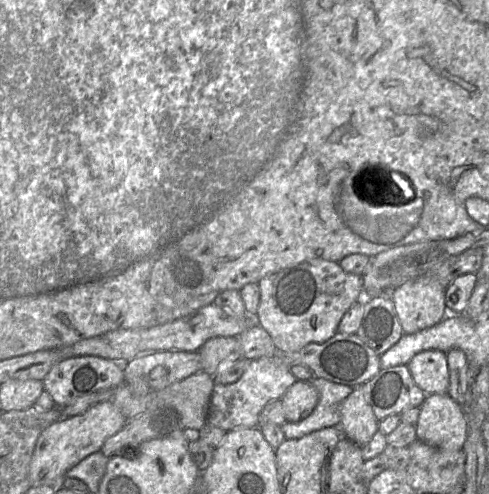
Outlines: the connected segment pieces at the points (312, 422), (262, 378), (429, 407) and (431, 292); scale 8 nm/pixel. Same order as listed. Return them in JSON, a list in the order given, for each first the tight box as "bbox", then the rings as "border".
[{"bbox":[280,377,353,439],"border":[[[313,377],[309,381],[318,391],[319,400],[310,415],[297,421],[285,421],[280,425],[286,439],[303,437],[313,431],[333,427],[341,421],[339,405],[353,391],[348,385]]]},{"bbox":[207,356,296,432],"border":[[[276,356],[251,360],[236,382],[215,383],[208,406],[207,422],[226,432],[236,428],[258,427],[259,415],[264,406],[271,401],[281,399],[296,381],[289,367],[280,362]]]},{"bbox":[416,393,468,451],"border":[[[447,393],[426,396],[416,424],[417,439],[440,450],[458,451],[467,433],[468,419],[461,404]]]},{"bbox":[391,277,447,334],"border":[[[419,277],[391,291],[405,334],[413,334],[441,322],[447,315],[446,288],[436,279]]]}]

